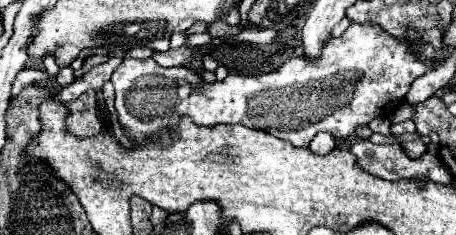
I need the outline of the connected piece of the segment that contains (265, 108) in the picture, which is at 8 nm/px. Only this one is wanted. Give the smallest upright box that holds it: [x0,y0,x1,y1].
[111,22,427,146]

